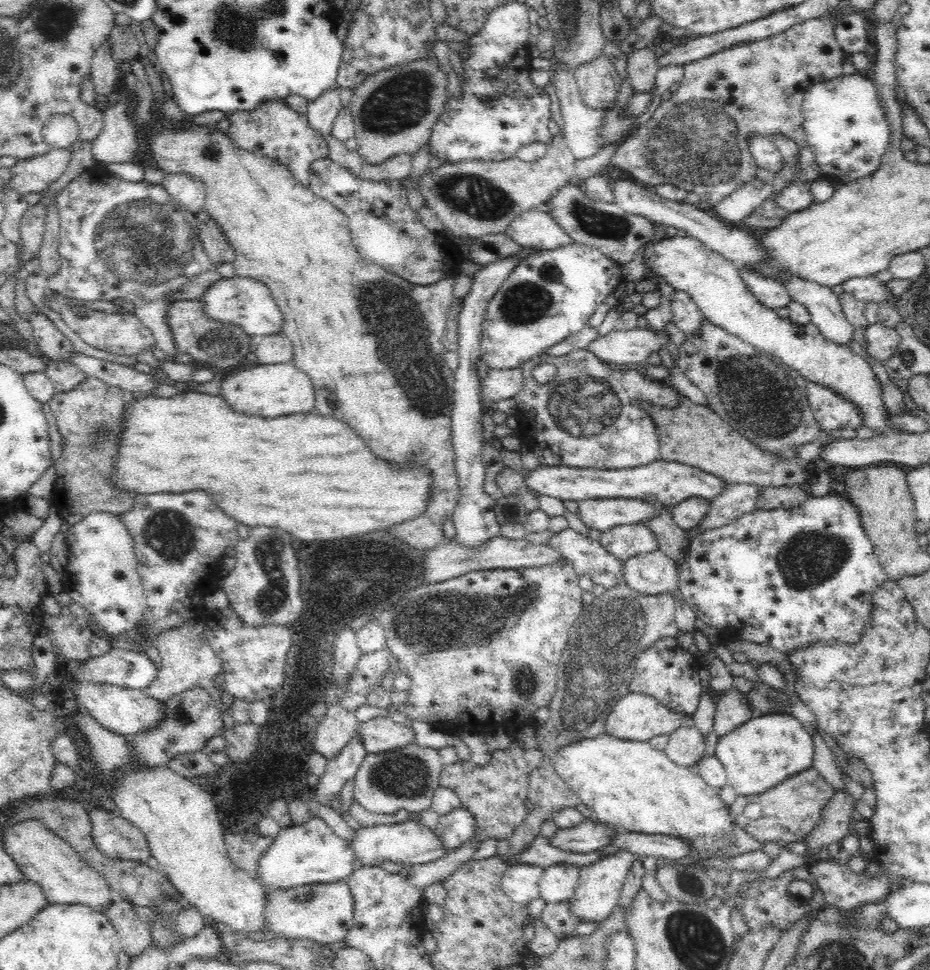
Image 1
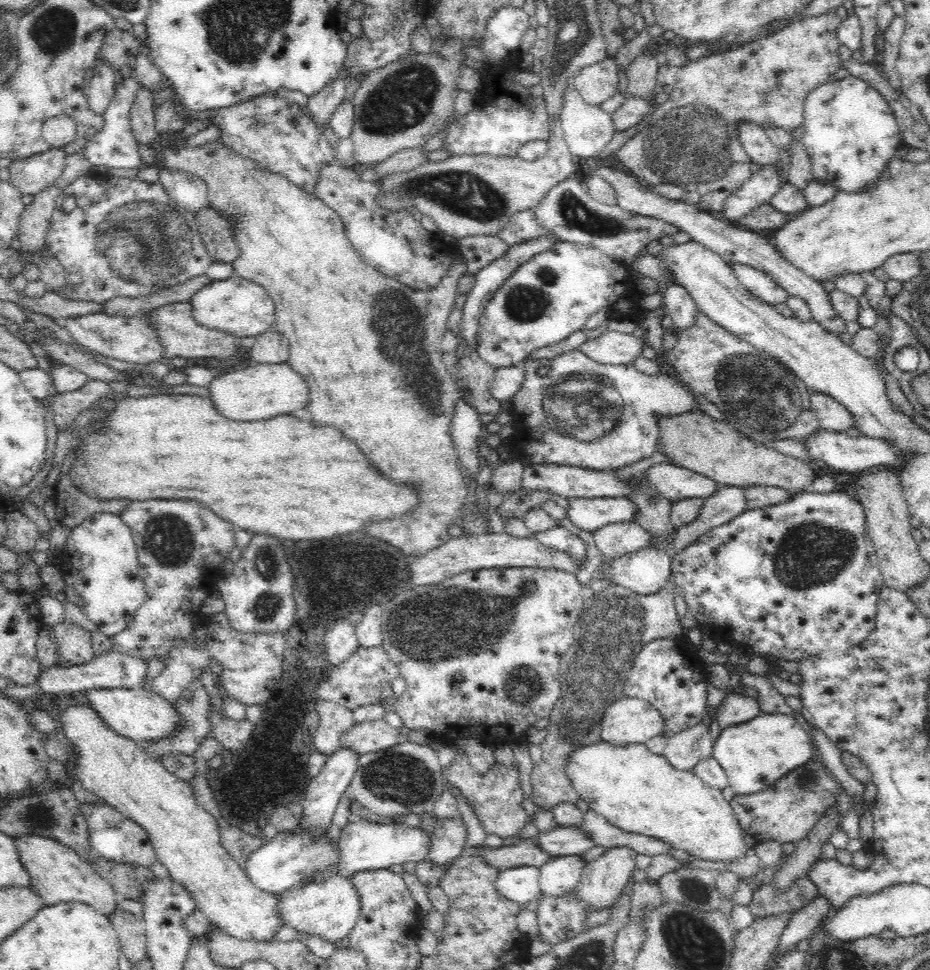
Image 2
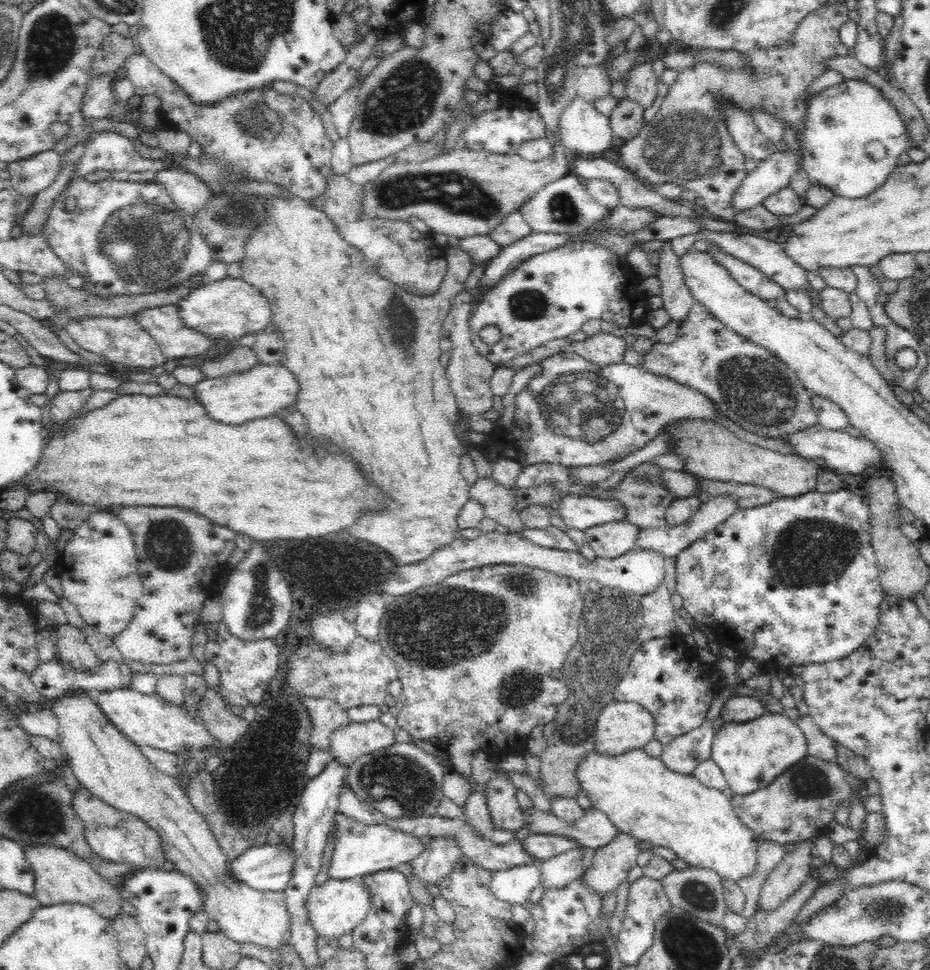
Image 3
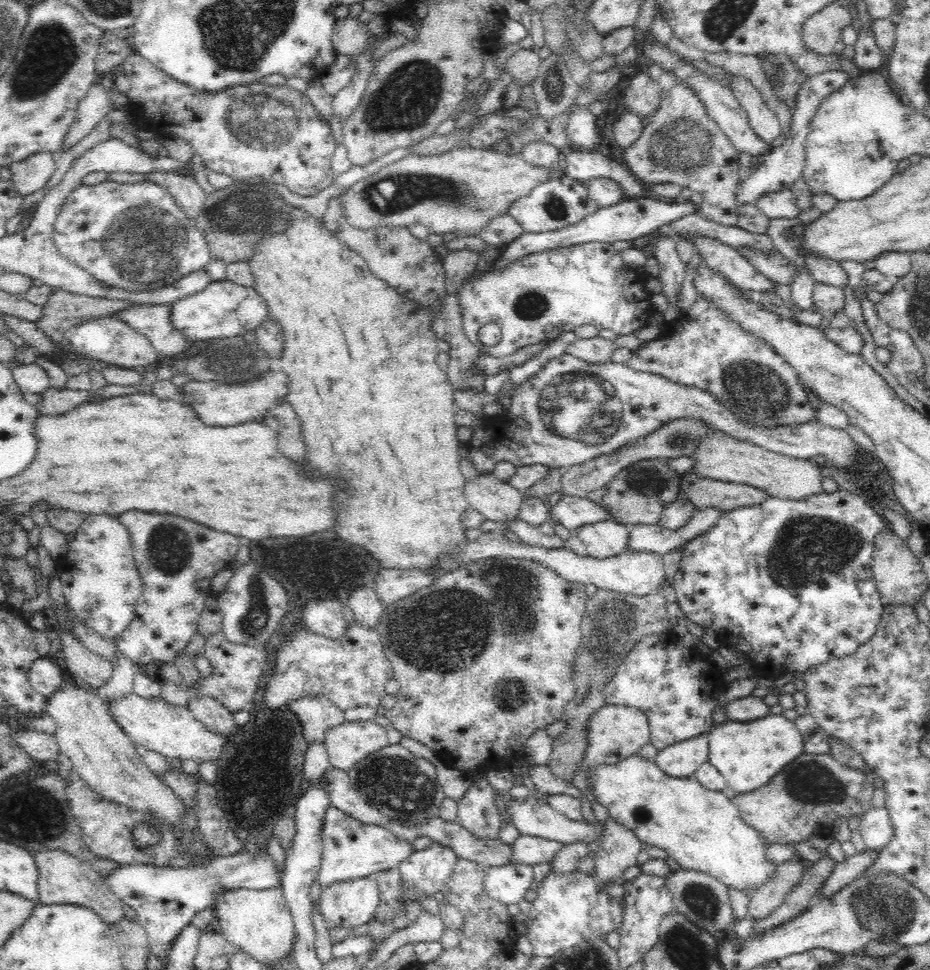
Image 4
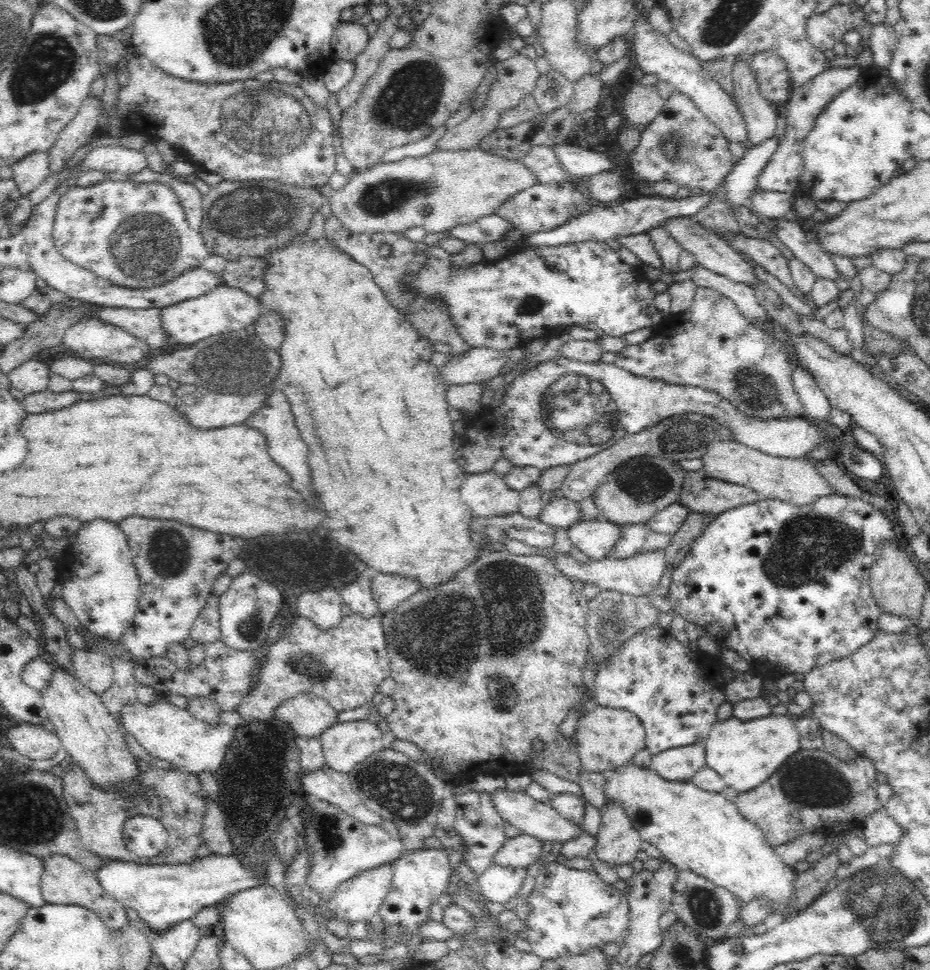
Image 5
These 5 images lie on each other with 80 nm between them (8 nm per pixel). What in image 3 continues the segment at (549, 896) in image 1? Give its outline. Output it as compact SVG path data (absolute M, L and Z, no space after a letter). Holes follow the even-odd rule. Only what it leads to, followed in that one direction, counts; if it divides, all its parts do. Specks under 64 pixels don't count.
M574 847L554 858L541 861L541 889L560 889L572 882L572 879L582 877L585 872L582 858L584 847Z

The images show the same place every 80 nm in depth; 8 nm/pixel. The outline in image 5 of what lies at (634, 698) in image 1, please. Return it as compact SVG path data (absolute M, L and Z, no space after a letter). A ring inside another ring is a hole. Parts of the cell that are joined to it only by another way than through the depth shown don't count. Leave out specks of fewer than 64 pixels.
M594 705L581 714L575 730L576 753L584 772L606 773L630 763L636 752L645 748L645 728L641 720L627 710Z

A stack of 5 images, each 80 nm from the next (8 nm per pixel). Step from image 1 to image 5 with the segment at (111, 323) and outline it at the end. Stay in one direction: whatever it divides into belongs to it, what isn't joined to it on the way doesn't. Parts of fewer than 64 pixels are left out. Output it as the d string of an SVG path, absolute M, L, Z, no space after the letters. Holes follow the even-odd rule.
M84 319L76 324L69 326L63 336L63 343L66 348L70 348L76 356L84 359L103 358L108 364L132 364L153 354L152 348L132 336L129 332L122 330L119 326L106 324L101 320Z

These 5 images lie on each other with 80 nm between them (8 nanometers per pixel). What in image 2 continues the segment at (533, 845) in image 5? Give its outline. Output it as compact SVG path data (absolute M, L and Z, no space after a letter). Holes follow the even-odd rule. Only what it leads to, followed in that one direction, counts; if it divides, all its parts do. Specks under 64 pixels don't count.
M556 826L549 831L539 832L535 836L535 841L546 854L556 857L581 855L595 846L581 828L574 826Z

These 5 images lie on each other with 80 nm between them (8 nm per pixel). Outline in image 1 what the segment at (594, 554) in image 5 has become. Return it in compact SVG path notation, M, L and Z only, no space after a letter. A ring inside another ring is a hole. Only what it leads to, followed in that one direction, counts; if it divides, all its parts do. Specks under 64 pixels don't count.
M645 525L615 526L605 531L598 542L622 562L640 554L656 552L660 548L656 535Z

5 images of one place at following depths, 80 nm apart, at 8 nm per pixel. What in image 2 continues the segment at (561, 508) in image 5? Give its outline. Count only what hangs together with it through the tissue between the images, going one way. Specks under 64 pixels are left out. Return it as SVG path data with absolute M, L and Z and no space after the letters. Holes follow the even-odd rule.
M625 497L570 498L566 514L573 525L593 533L606 525L633 522L636 505Z

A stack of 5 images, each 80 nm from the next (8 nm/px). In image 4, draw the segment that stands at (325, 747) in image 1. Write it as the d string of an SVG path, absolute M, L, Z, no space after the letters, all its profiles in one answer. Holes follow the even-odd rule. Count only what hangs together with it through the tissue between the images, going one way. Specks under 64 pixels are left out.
M308 695L285 705L300 721L303 737L308 743L323 743L327 730L346 722L344 710L340 710L326 697Z

